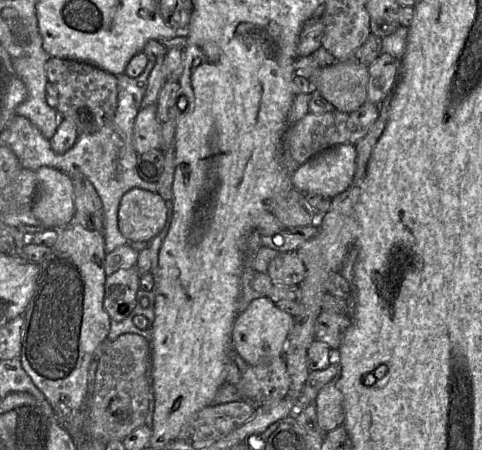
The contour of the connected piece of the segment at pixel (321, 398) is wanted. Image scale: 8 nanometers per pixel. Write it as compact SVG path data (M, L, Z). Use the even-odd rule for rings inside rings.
M336 381L329 382L319 391L314 404L318 424L324 432L344 424L343 394L336 386Z

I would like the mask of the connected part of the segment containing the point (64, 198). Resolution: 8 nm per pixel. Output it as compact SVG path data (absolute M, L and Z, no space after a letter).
M42 166L35 172L37 194L32 212L45 227L62 229L75 214L73 179L49 166Z

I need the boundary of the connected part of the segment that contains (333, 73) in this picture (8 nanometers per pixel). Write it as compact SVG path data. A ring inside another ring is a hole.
M353 59L320 68L318 91L336 110L352 113L367 100L368 66Z

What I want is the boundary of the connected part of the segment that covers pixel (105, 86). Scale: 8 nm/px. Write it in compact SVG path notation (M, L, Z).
M49 58L46 75L58 94L56 110L61 118L74 121L79 134L94 134L113 118L118 103L117 76L93 64L66 58Z

